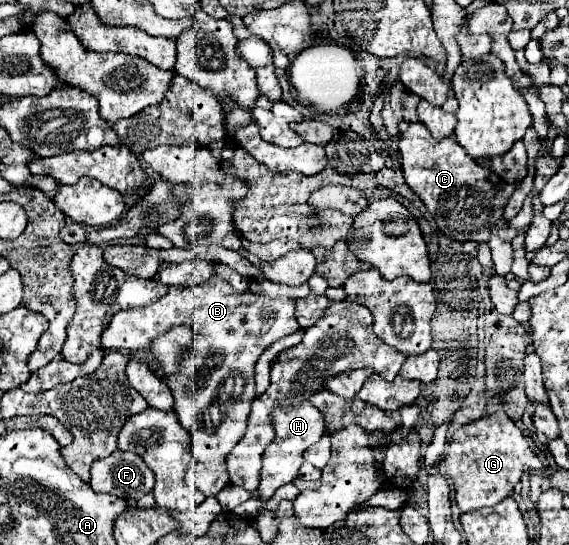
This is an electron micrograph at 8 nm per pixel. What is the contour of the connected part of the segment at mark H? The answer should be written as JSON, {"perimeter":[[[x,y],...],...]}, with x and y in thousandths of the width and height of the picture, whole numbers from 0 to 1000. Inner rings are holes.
{"perimeter":[[[522,738],[518,745],[483,745],[476,756],[483,807],[469,818],[462,833],[462,859],[459,859],[459,888],[448,906],[466,925],[490,892],[515,884],[525,873],[525,855],[533,851],[533,829],[554,815],[571,796],[571,771],[568,760],[547,745],[547,738]]]}

